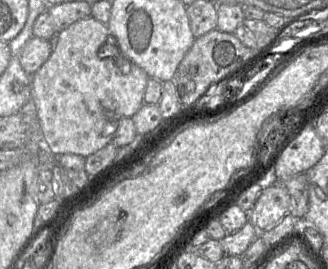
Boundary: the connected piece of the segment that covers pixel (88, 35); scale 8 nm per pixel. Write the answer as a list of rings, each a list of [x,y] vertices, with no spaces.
[[[92,16],[72,23],[70,26],[57,34],[57,43],[49,58],[32,75],[32,99],[36,106],[37,117],[39,119],[43,133],[43,145],[54,155],[77,154],[87,157],[97,152],[112,141],[121,119],[131,118],[143,104],[143,96],[149,78],[147,73],[138,65],[136,65],[129,57],[124,57],[122,54],[118,54],[118,50],[117,59],[107,59],[107,55],[109,55],[110,51],[106,48],[103,51],[104,39],[107,35],[109,36],[109,29],[107,25],[96,20]]]

